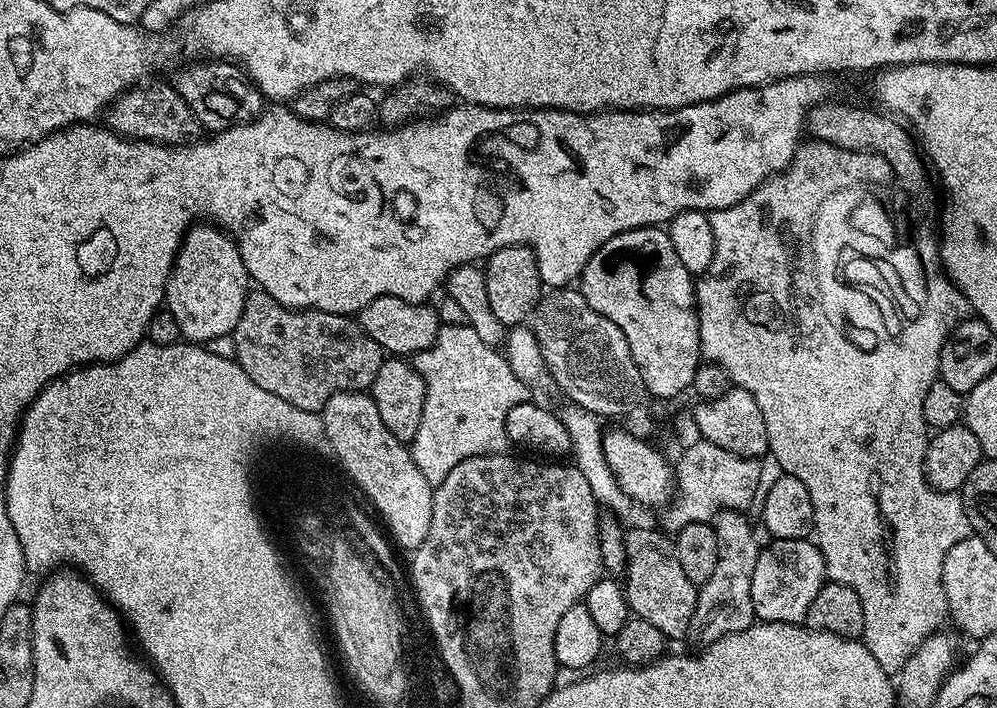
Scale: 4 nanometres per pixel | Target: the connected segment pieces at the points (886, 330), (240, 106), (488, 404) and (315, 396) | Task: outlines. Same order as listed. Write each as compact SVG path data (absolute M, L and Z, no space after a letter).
M747 196L742 202L709 215L710 227L714 232L714 254L708 268L698 276L694 284L696 290L696 317L700 323L700 355L707 363L722 366L726 370L729 381L735 387L746 390L752 395L754 402L758 402L758 410L762 410L762 419L766 421L768 452L774 458L778 458L784 475L798 478L798 482L802 482L802 486L806 486L806 490L810 490L810 498L814 506L814 518L812 519L814 542L819 546L822 555L824 555L824 570L827 579L834 584L850 586L854 590L854 594L858 594L858 598L862 602L862 618L864 619L862 643L868 647L870 654L874 654L874 662L878 662L878 666L882 666L882 670L886 670L889 674L896 674L899 673L902 665L914 654L914 650L918 650L918 646L922 646L922 642L926 642L926 638L930 638L935 632L941 631L943 624L940 623L949 619L946 590L942 586L942 562L946 562L946 554L950 554L950 546L962 542L962 538L970 535L968 519L964 513L963 495L960 492L939 492L934 486L930 486L930 482L924 473L924 459L926 458L926 450L930 439L930 429L928 423L922 418L922 401L926 399L926 390L930 390L930 386L940 375L940 351L943 350L945 342L947 342L950 333L954 331L957 324L950 320L948 316L944 316L942 312L938 312L938 298L934 294L906 294L906 288L890 286L888 282L862 282L862 274L860 274L858 286L850 286L850 290L844 288L840 284L840 278L834 278L834 264L836 264L834 260L838 256L842 258L842 250L844 250L844 248L840 248L840 244L820 244L820 248L792 248L792 240L784 240L784 236L780 236L780 232L772 232L772 228L756 228L756 224L752 224L752 220L748 220L748 212L752 212L752 200Z
M209 59L207 62L188 62L185 68L180 68L170 77L170 83L178 94L182 94L182 99L186 101L186 106L196 116L196 121L201 129L215 134L224 132L227 128L232 128L235 124L245 124L254 118L258 118L266 107L266 97L262 95L260 89L252 83L244 74L244 69L239 64L234 64L226 60Z
M468 323L443 325L433 344L415 354L414 363L426 382L426 406L422 406L422 422L418 422L418 434L414 434L410 441L410 451L412 461L418 470L422 470L422 478L426 478L426 482L434 486L440 484L442 478L458 466L458 462L466 462L466 458L475 456L494 456L503 453L507 449L504 447L509 447L506 414L510 414L514 406L529 403L530 389L515 377L514 370L510 370L503 351L482 342Z
M263 290L249 291L242 306L242 318L232 332L230 343L236 347L236 363L250 374L250 379L262 390L270 390L278 398L298 406L298 410L323 413L326 402L339 392L363 392L371 389L378 370L382 370L386 353L374 338L363 332L351 315L338 312L318 312L299 308L283 308L270 294Z

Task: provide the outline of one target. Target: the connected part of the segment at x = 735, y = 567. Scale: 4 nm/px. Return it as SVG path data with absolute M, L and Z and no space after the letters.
M721 512L714 521L718 534L718 566L714 566L714 574L710 574L708 581L699 585L694 606L694 618L690 618L687 639L693 640L696 646L707 646L726 638L735 632L741 632L752 627L756 620L754 602L750 598L750 578L754 578L754 562L758 562L761 545L756 544L756 536L748 525L749 517L742 512Z

